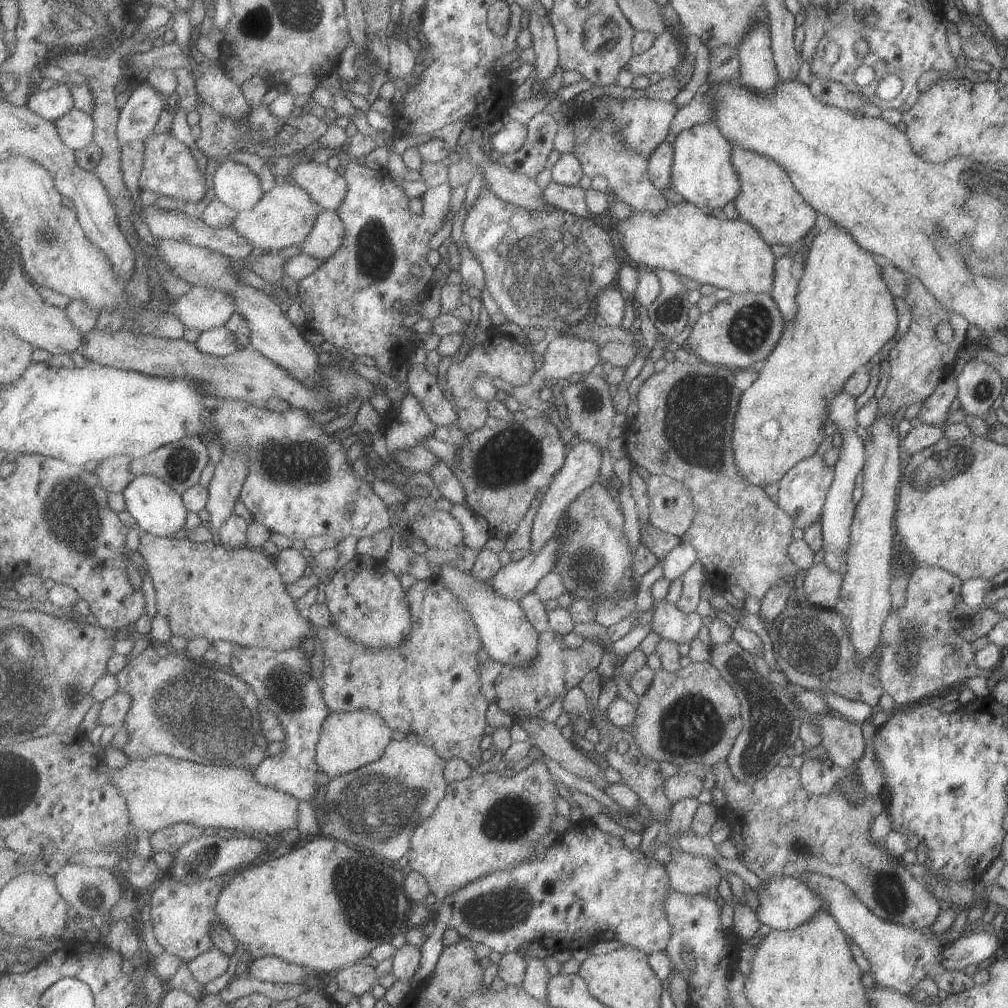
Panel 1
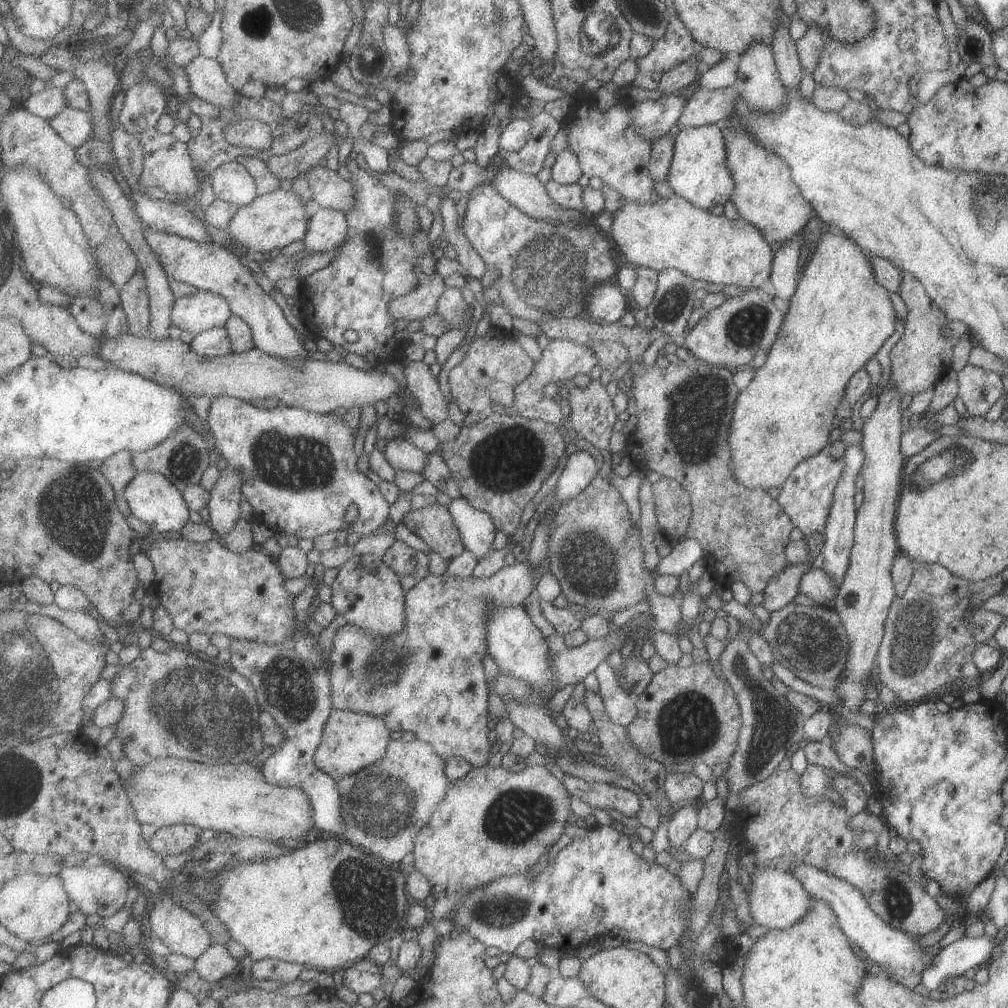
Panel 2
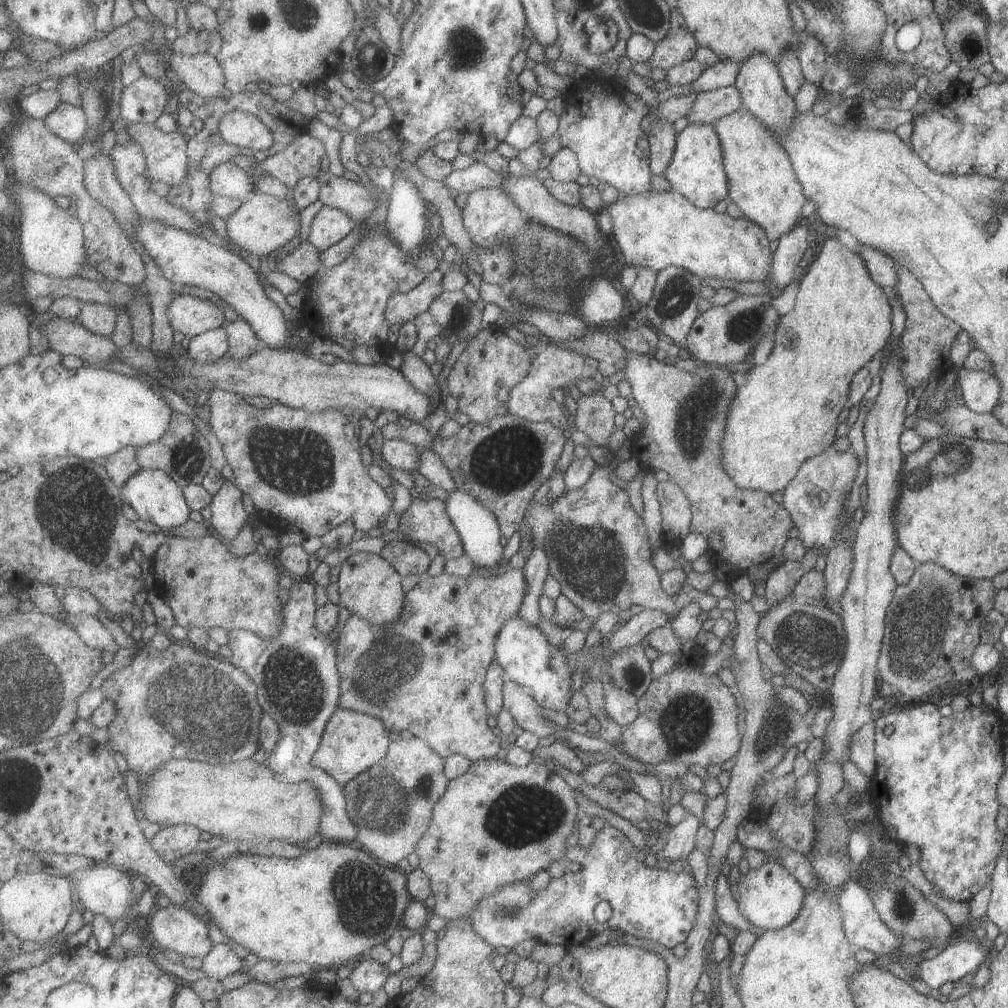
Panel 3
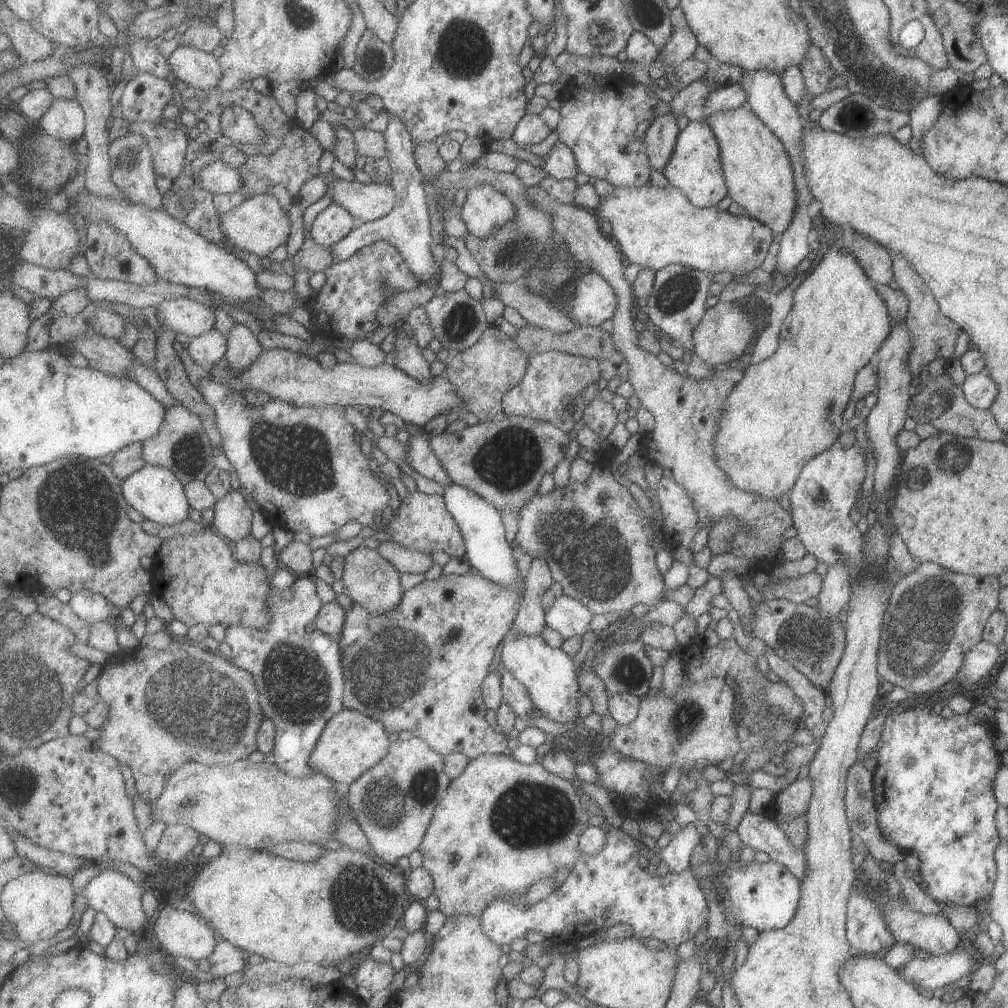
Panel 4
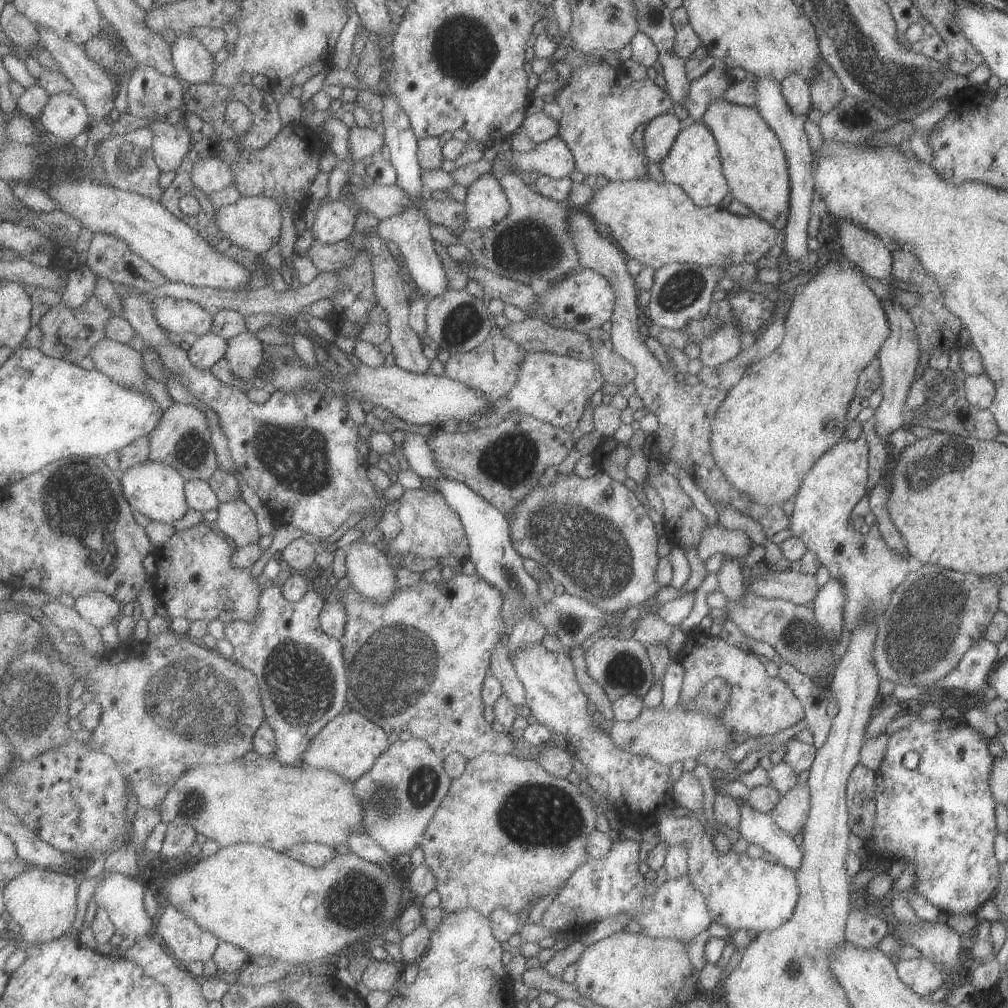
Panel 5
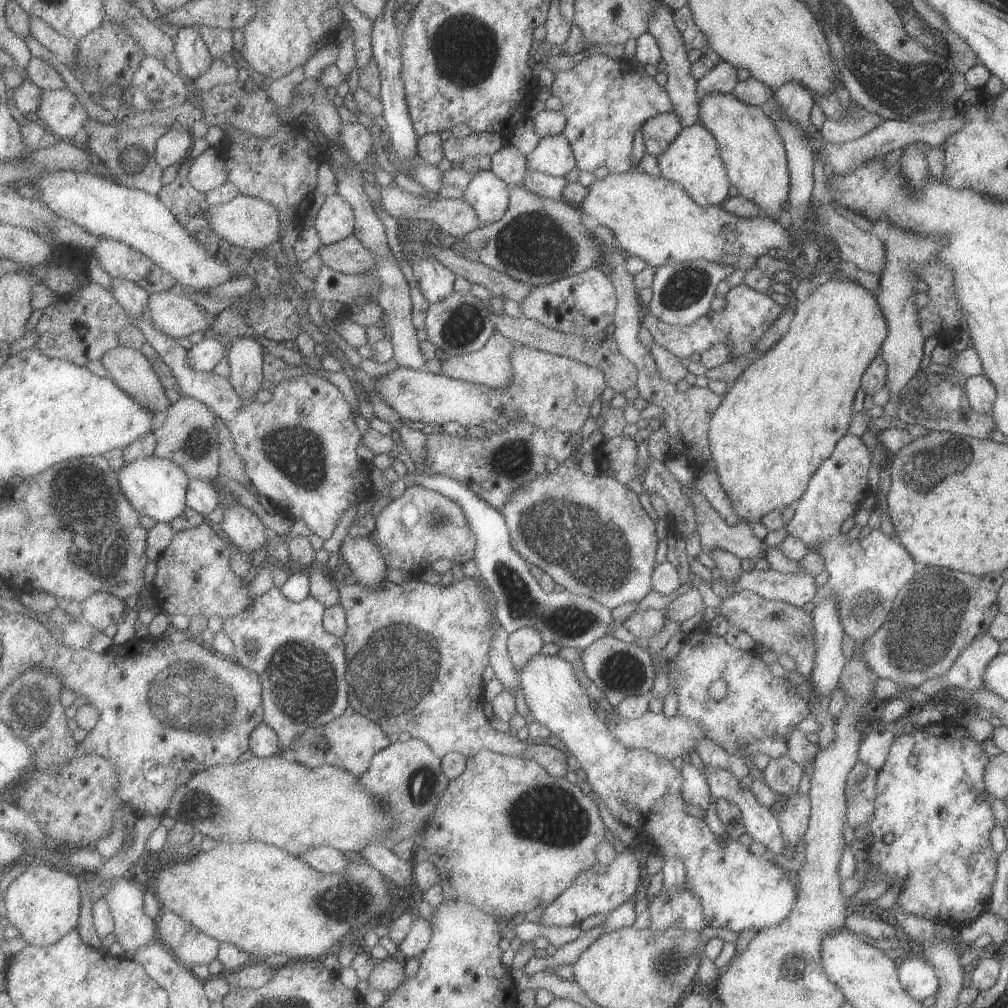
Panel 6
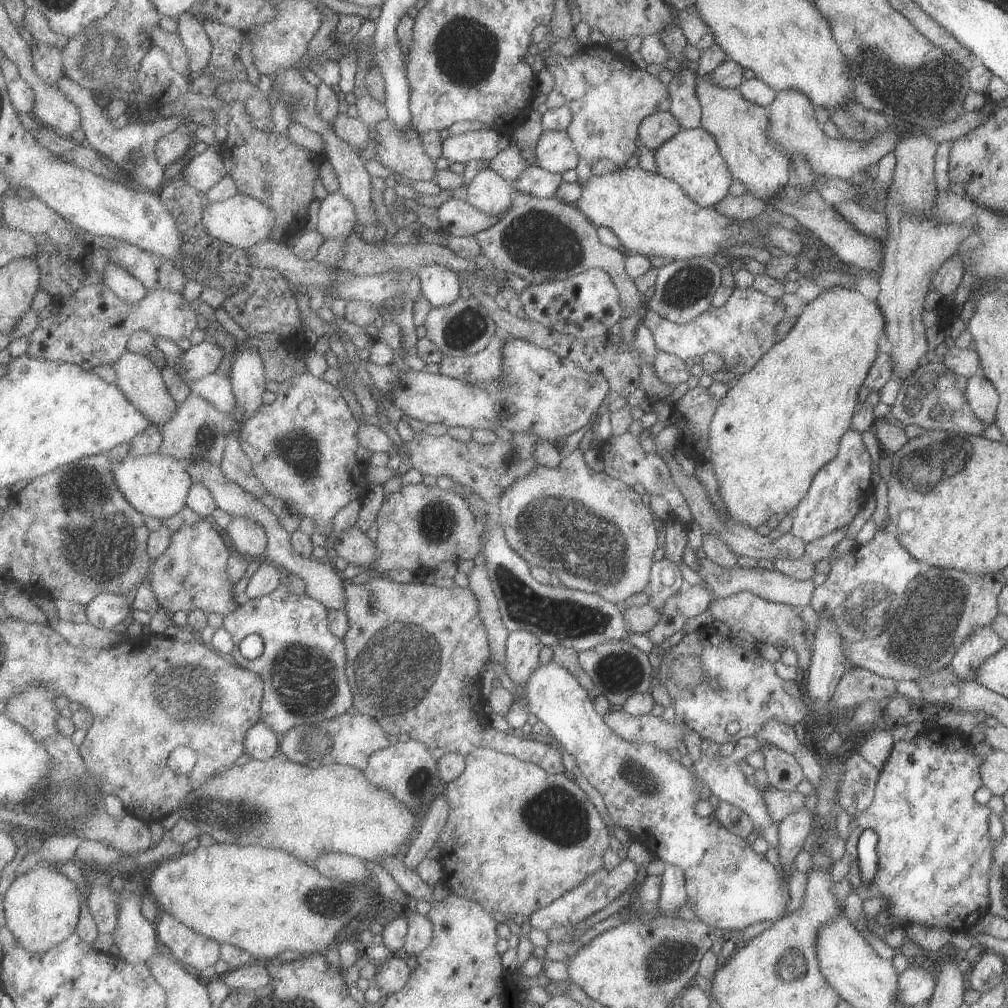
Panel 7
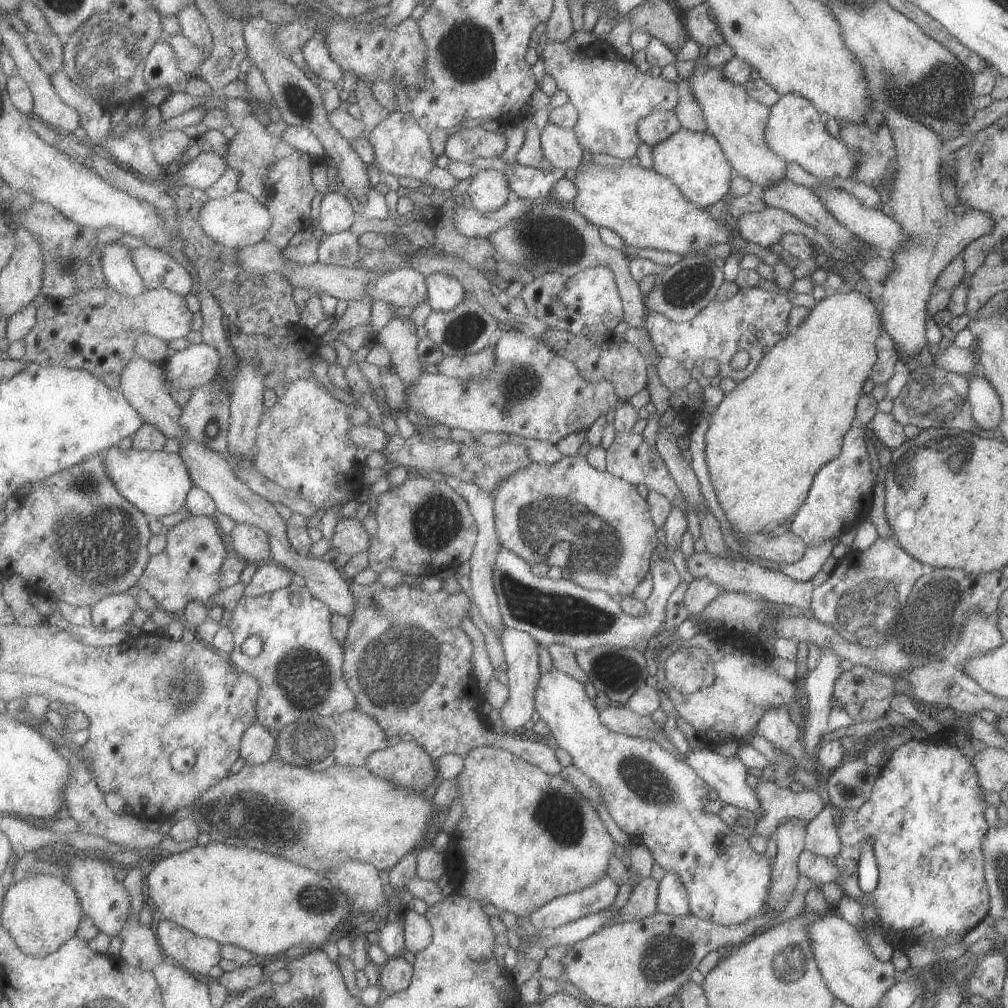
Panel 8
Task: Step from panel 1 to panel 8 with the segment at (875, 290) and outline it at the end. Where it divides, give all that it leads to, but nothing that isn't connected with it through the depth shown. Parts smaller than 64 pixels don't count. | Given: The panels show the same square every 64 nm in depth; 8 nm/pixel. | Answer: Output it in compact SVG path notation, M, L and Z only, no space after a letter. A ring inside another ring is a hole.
M853 285L838 291L832 291L829 298L823 298L809 309L807 318L801 324L796 325L794 331L777 341L765 353L752 374L748 374L747 378L736 382L735 387L724 394L719 405L710 416L704 434L704 461L719 507L731 526L734 536L739 541L745 536L759 534L765 532L768 528L783 524L783 522L790 522L797 514L801 504L803 504L817 470L840 453L843 436L850 429L851 422L855 418L856 402L862 394L861 386L869 378L871 367L875 364L877 353L873 342L880 335L881 329L880 316L867 294L859 291Z

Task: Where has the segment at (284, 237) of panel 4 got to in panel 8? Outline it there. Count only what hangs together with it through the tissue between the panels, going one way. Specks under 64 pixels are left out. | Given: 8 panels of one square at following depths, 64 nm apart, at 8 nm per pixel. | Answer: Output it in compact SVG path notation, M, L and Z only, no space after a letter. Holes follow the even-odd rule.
M239 190L227 198L210 198L199 212L199 224L207 235L229 249L238 250L265 241L273 220L271 211L258 198Z

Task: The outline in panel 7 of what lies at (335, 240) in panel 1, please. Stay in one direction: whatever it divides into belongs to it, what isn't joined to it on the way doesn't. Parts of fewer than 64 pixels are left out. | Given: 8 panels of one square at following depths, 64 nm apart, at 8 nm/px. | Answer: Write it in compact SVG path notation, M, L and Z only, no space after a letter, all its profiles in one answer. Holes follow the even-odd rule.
M328 193L321 201L318 216L316 228L326 240L350 236L358 223L354 203L343 193Z

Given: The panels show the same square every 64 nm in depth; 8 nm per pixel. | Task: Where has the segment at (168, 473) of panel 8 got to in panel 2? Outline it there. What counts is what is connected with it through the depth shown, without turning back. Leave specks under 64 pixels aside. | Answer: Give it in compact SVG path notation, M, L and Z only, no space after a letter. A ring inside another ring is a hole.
M139 472L123 493L132 514L145 523L151 532L167 535L167 532L180 532L189 521L190 507L186 504L183 492L179 491L162 473Z

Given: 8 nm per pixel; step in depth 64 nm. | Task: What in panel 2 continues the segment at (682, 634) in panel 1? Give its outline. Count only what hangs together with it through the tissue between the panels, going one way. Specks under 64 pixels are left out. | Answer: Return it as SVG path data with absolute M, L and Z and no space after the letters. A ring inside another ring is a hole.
M598 474L568 504L562 505L556 513L552 546L549 558L552 574L555 574L562 585L564 596L578 607L584 607L588 616L593 618L597 612L611 613L629 609L631 605L646 599L649 612L652 614L651 632L665 632L677 636L681 625L680 606L672 596L659 595L654 590L655 572L647 571L643 566L643 554L640 548L639 528L631 524L627 508L616 490L617 484L608 483Z

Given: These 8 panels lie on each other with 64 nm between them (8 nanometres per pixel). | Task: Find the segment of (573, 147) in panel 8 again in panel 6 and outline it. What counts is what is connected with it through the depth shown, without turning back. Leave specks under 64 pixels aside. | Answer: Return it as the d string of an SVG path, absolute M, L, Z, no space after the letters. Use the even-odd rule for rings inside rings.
M564 133L543 136L525 159L527 170L539 170L553 176L567 176L578 166L573 146Z

